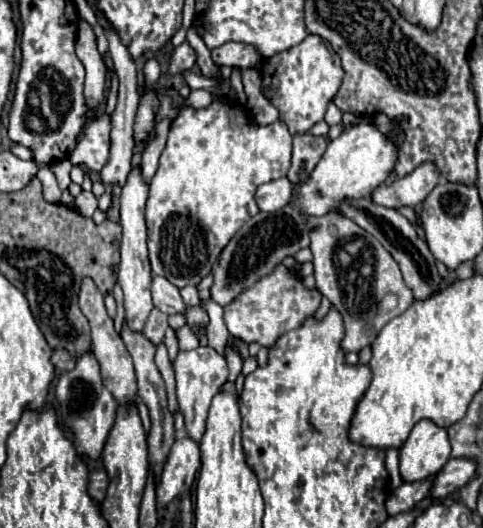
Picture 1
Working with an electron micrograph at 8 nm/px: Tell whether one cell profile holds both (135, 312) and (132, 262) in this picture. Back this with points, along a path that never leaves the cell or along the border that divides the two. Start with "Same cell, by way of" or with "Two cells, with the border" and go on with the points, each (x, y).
Same cell, by way of (139, 272)

